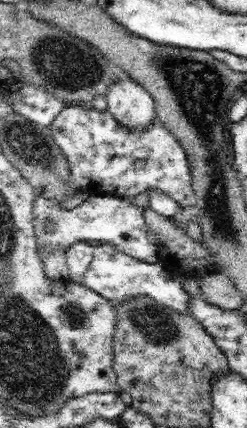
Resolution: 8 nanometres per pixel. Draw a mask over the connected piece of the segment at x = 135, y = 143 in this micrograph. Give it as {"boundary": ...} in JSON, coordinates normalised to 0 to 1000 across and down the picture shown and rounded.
{"boundary":[[[263,243],[198,297],[283,393],[271,430],[332,451],[518,463],[575,446],[636,442],[696,460],[733,486],[794,479],[753,360],[721,325],[660,290],[623,283],[587,304],[522,304],[490,294],[437,257]]]}

